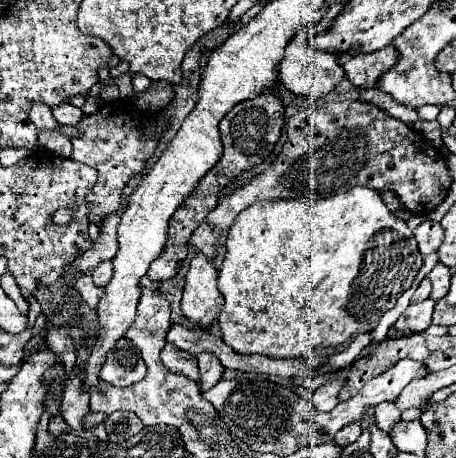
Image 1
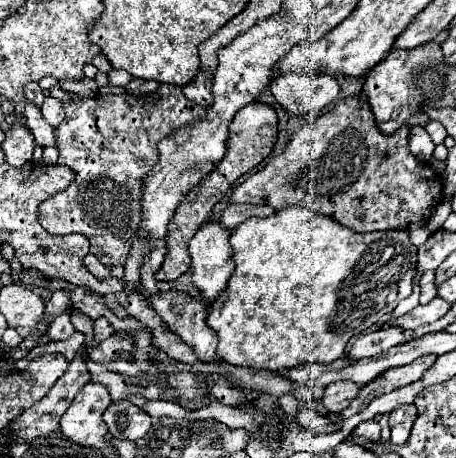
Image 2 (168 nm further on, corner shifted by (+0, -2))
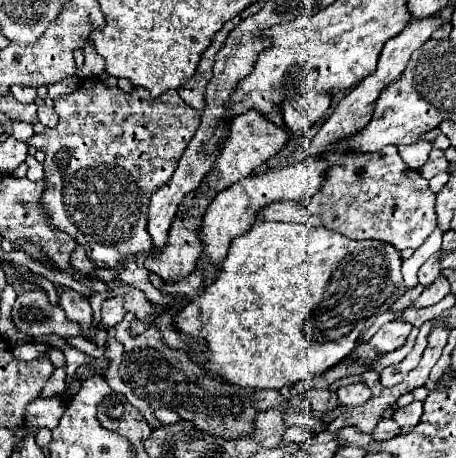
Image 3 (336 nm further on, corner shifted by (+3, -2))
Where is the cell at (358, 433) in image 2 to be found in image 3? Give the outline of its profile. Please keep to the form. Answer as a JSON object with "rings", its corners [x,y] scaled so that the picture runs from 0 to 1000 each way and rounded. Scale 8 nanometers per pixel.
{"rings":[[[836,917],[827,926],[827,934],[818,939],[818,956],[827,965],[862,956],[862,952],[875,952],[875,948],[879,948],[879,930],[871,930],[871,921],[857,921],[857,917]]]}

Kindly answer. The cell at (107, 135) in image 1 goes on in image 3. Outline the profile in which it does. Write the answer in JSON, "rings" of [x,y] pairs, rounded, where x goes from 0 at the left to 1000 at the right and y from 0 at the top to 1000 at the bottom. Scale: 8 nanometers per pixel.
{"rings":[[[186,170],[173,179],[164,201],[121,218],[121,245],[129,253],[125,279],[103,279],[94,293],[72,293],[59,306],[59,319],[72,319],[103,336],[103,410],[90,428],[90,441],[112,476],[112,489],[160,515],[169,533],[186,537],[195,568],[213,585],[252,585],[261,572],[270,572],[270,594],[261,598],[261,607],[318,638],[327,659],[379,659],[375,646],[357,646],[327,616],[327,594],[314,581],[318,550],[327,550],[336,537],[322,507],[322,459],[327,432],[379,384],[393,345],[428,297],[428,284],[441,266],[441,240],[410,231],[388,205],[388,197],[371,197],[353,214],[336,218],[327,210],[327,197],[318,192],[292,192],[292,201],[270,201],[257,188],[235,192],[221,175]]]}

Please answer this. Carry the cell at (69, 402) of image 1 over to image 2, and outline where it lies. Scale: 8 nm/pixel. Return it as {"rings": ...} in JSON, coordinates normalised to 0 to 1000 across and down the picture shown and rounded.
{"rings":[[[154,681],[132,686],[132,690],[110,707],[110,716],[105,716],[105,725],[101,725],[101,734],[105,734],[110,742],[149,742],[158,729],[162,729],[162,712],[158,712],[158,703],[154,703]]]}

